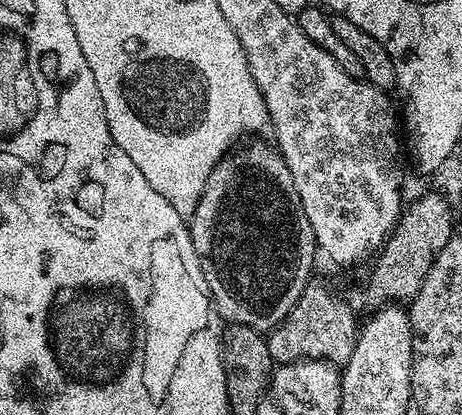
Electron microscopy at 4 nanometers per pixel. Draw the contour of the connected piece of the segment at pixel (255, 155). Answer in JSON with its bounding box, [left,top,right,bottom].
[188,140,316,331]

